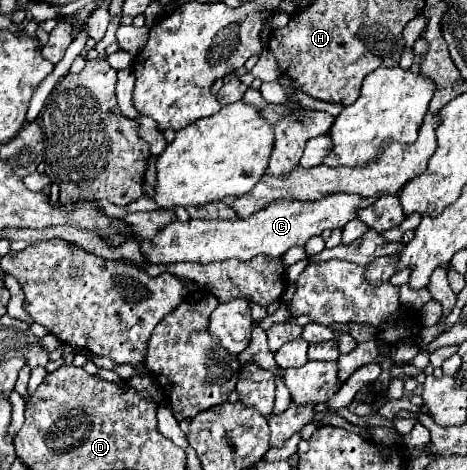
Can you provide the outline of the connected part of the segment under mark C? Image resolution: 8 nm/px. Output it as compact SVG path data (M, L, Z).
M331 194L315 202L297 202L297 200L275 200L263 210L251 214L247 220L233 218L233 220L187 220L187 222L171 222L159 230L159 234L153 240L143 240L141 244L141 254L147 262L151 264L175 264L175 262L197 262L197 264L211 264L211 262L223 262L229 258L237 260L251 260L259 254L267 256L283 256L289 248L293 246L305 246L309 238L319 236L323 230L335 230L343 228L349 220L357 218L357 210L367 208L379 198L381 194L375 196L357 196L357 194Z

